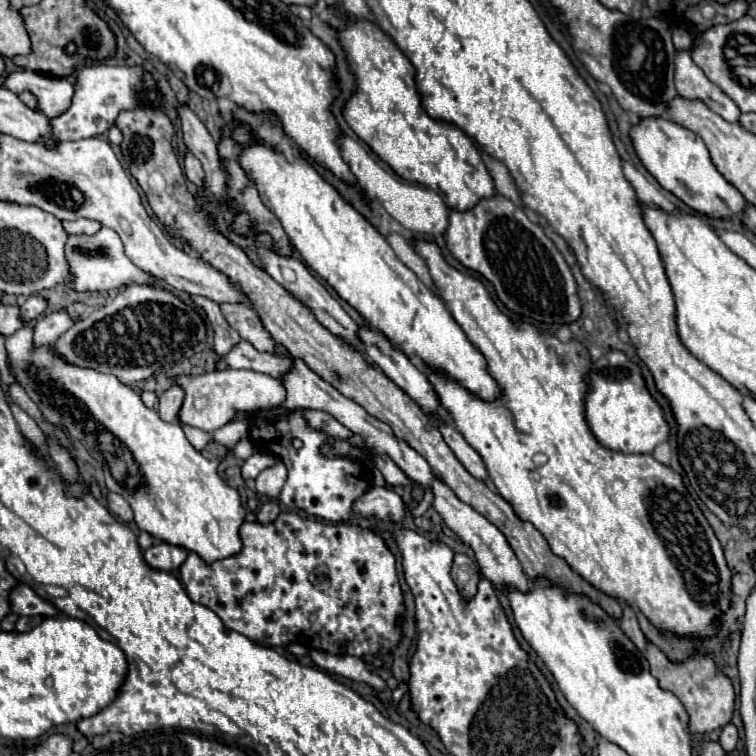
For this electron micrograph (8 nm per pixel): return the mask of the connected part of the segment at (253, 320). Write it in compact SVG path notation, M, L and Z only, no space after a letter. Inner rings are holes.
M219 304L225 320L233 330L239 332L239 336L247 342L251 342L261 352L273 352L275 340L269 336L269 332L263 328L259 316L255 310L247 304Z

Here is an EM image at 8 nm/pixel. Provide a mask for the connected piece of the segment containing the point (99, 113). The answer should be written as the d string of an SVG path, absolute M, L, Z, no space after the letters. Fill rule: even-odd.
M81 66L75 72L75 96L71 98L71 106L67 112L51 118L51 132L59 140L81 140L105 134L113 124L121 110L135 110L135 108L149 108L147 104L135 98L139 88L157 88L153 76L137 66Z

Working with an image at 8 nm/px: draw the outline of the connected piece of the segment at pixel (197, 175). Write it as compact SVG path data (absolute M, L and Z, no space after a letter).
M187 152L187 158L185 158L185 174L195 186L199 186L199 188L203 186L203 178L205 178L203 166L191 152Z

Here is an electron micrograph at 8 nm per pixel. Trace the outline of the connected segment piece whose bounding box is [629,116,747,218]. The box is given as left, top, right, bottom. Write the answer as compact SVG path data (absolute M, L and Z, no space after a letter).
M649 116L639 120L629 130L633 148L641 160L641 164L649 170L649 174L671 194L681 198L689 208L715 216L715 218L731 218L735 210L745 208L745 198L739 194L731 182L727 182L721 172L711 162L707 146L695 132L659 116Z

